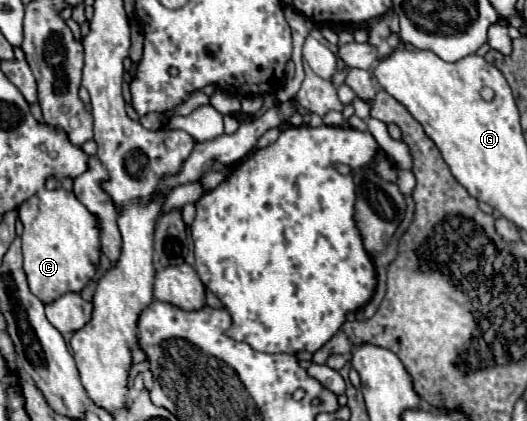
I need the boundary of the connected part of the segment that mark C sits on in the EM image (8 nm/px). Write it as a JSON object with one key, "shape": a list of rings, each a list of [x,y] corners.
{"shape":[[[64,189],[38,191],[18,209],[18,217],[24,223],[22,255],[24,273],[30,291],[44,303],[52,303],[64,293],[80,293],[88,281],[96,275],[100,263],[100,229],[96,229],[96,217],[76,199],[74,193]]]}

